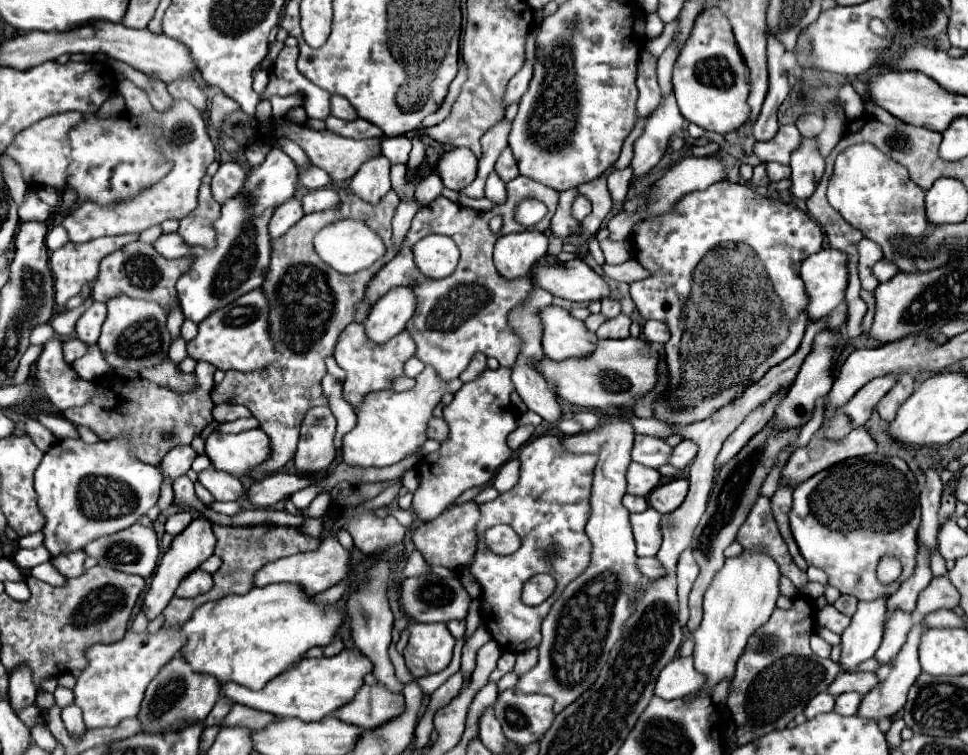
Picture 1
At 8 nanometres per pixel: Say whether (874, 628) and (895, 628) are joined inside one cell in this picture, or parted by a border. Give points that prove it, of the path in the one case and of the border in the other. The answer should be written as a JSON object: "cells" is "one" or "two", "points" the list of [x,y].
{"cells":"two","points":[[874,657],[874,654],[876,654],[878,648],[880,648],[880,644],[882,643],[883,635],[885,632],[885,625],[889,614]]}

